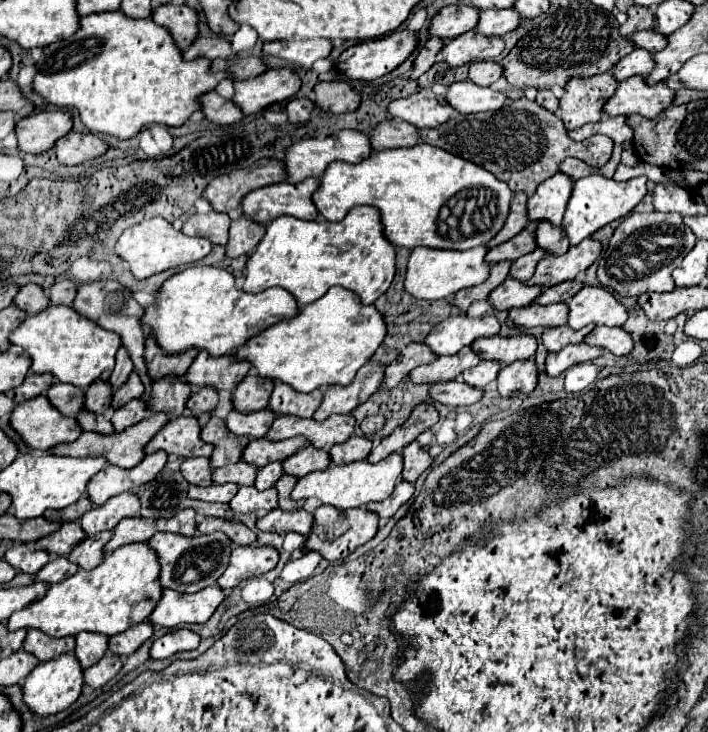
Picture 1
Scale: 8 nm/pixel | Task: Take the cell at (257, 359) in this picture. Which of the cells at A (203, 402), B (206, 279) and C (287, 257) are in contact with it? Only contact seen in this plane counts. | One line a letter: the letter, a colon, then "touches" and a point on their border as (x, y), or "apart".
A: apart
B: touches (267, 328)
C: touches (341, 287)

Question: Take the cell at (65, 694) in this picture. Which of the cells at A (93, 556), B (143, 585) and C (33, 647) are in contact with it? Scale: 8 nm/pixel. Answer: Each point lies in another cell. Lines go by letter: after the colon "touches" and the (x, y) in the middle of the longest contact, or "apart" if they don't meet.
A: apart
B: apart
C: touches (56, 657)

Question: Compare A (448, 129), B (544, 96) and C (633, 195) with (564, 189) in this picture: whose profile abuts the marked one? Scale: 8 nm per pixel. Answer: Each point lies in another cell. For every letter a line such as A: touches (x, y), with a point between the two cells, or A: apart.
A: touches (542, 182)
B: apart
C: touches (567, 203)

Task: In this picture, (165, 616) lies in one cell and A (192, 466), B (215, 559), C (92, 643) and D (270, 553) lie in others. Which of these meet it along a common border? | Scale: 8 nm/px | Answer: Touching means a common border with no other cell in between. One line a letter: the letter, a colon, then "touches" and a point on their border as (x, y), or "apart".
A: apart
B: touches (189, 592)
C: apart
D: touches (221, 588)

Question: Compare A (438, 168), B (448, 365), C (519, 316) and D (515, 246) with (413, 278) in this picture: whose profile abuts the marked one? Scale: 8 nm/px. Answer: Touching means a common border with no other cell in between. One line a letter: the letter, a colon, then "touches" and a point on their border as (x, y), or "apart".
A: touches (449, 250)
B: apart
C: apart
D: touches (485, 260)

